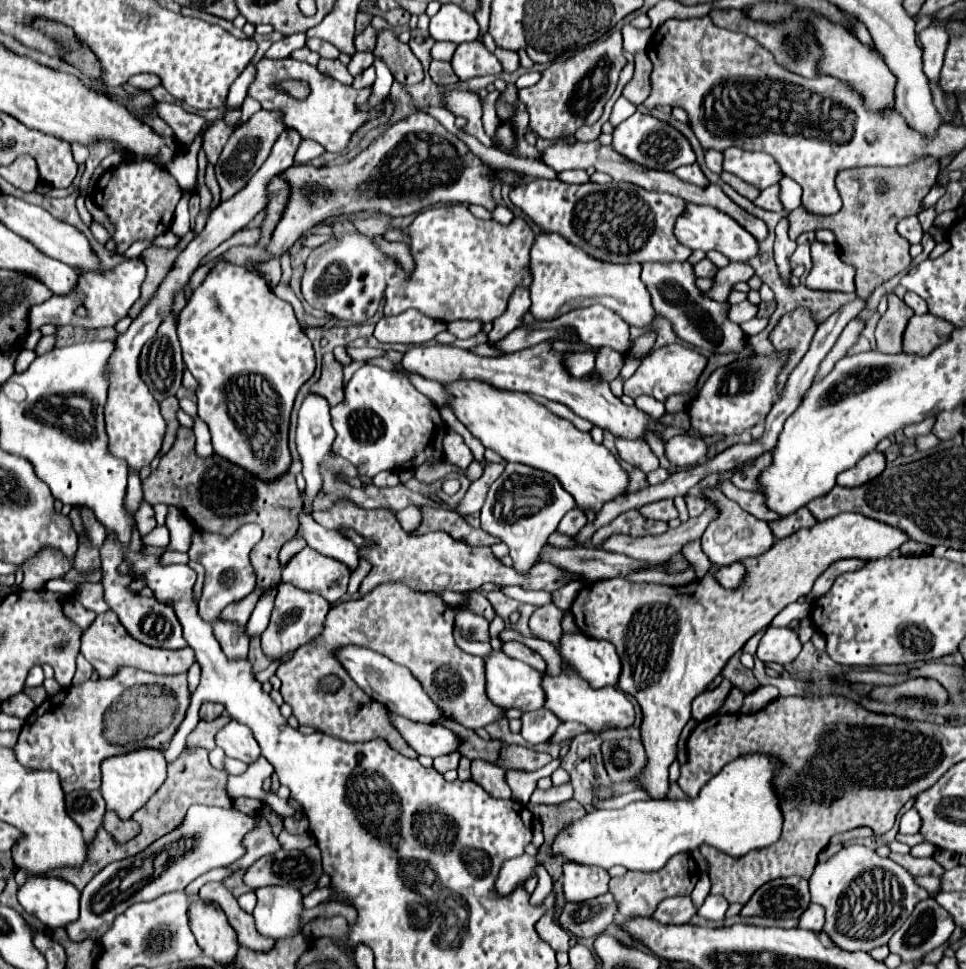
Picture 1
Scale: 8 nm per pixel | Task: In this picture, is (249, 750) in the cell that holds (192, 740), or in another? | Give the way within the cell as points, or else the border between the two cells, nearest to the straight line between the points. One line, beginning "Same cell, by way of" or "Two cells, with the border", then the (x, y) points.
Two cells, with the border (216, 746), (215, 736), (221, 731), (221, 728), (224, 728), (232, 719)

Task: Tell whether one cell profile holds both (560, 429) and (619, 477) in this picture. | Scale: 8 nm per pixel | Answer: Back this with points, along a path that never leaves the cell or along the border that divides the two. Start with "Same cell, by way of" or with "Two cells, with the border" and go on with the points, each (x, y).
Same cell, by way of (602, 480)

